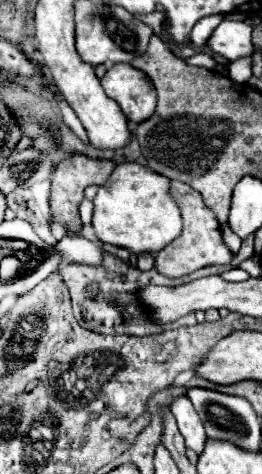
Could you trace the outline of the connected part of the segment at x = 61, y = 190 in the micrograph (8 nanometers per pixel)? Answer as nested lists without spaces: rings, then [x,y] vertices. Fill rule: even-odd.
[[[72,152],[52,172],[52,192],[50,192],[50,214],[52,214],[52,226],[60,226],[66,232],[78,234],[82,230],[82,220],[78,214],[78,206],[84,200],[84,188],[90,184],[106,184],[116,162],[114,160],[100,160],[100,158],[88,158],[86,154]]]

